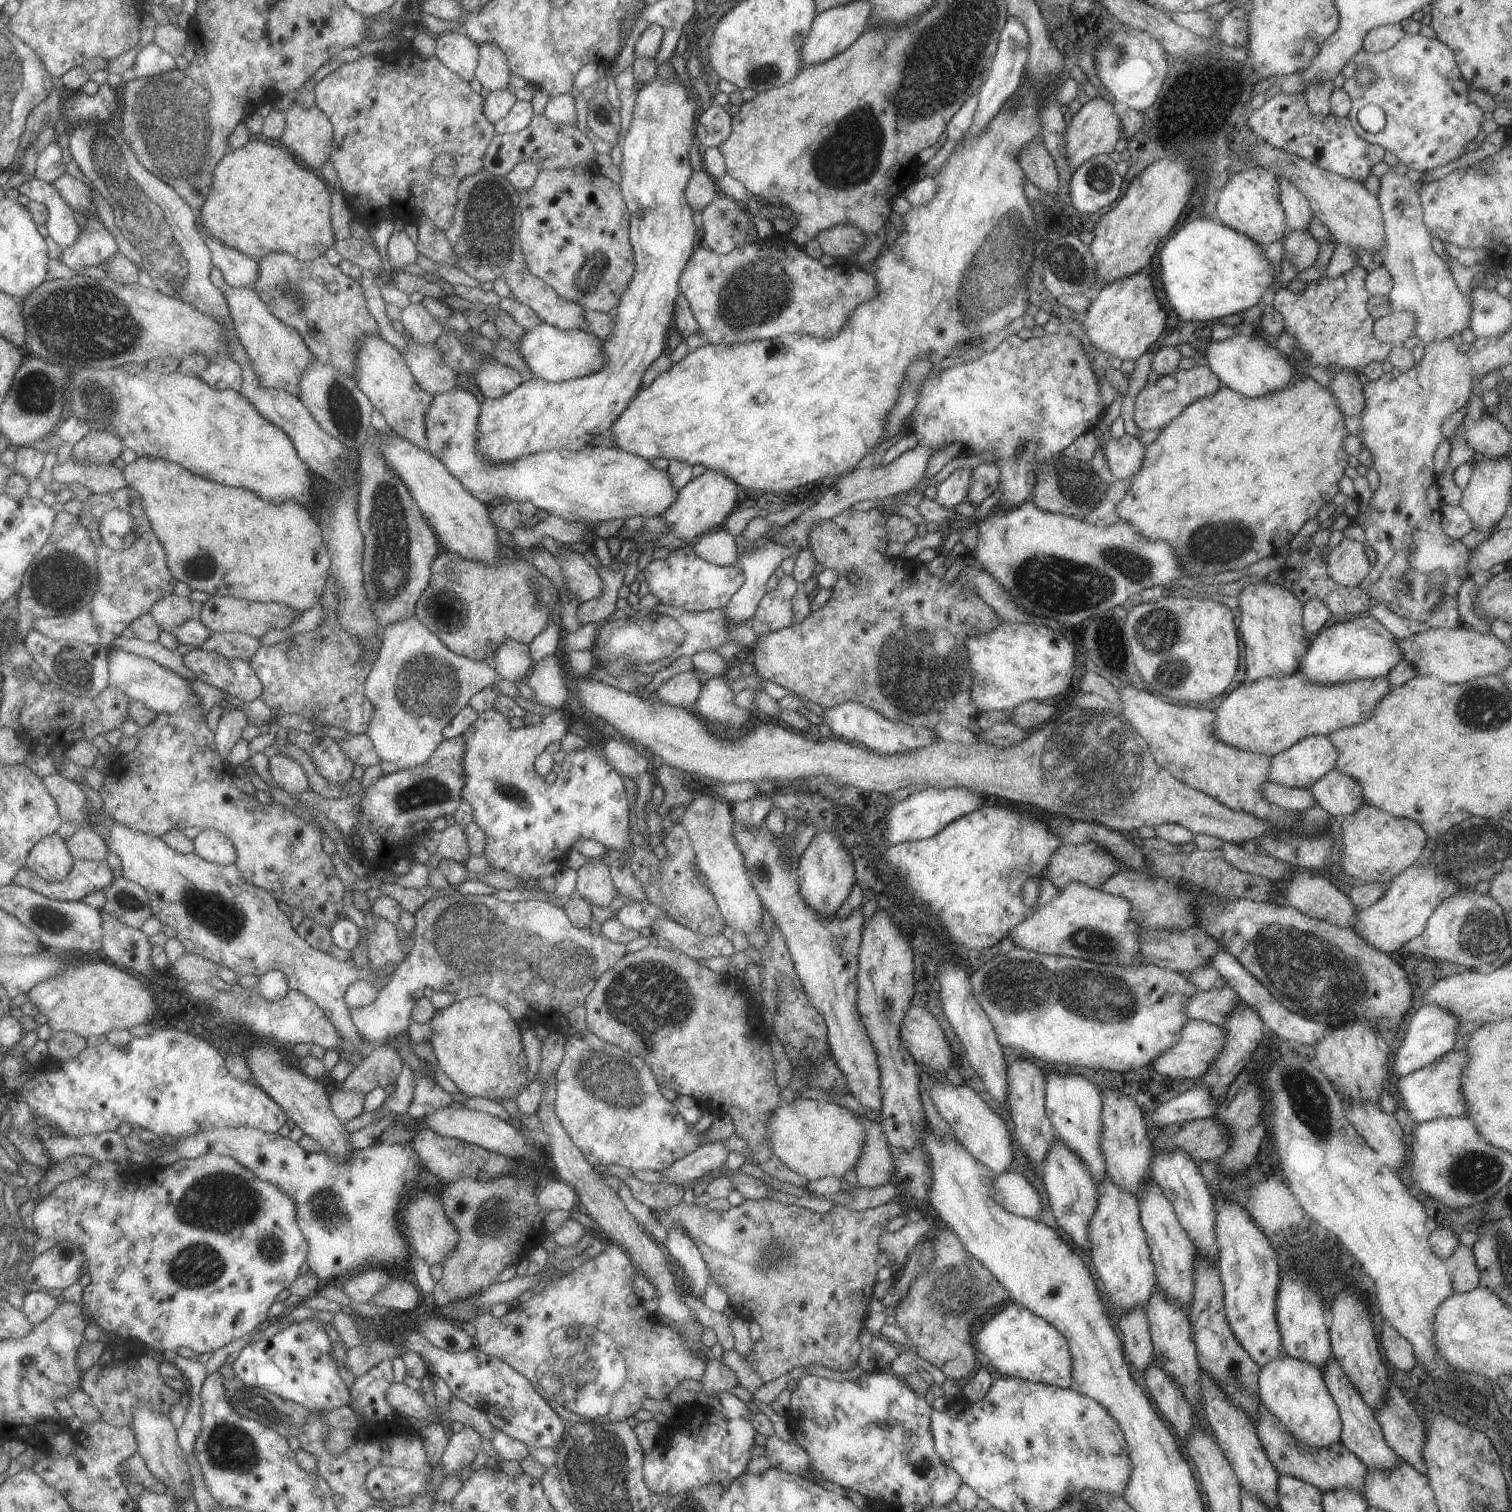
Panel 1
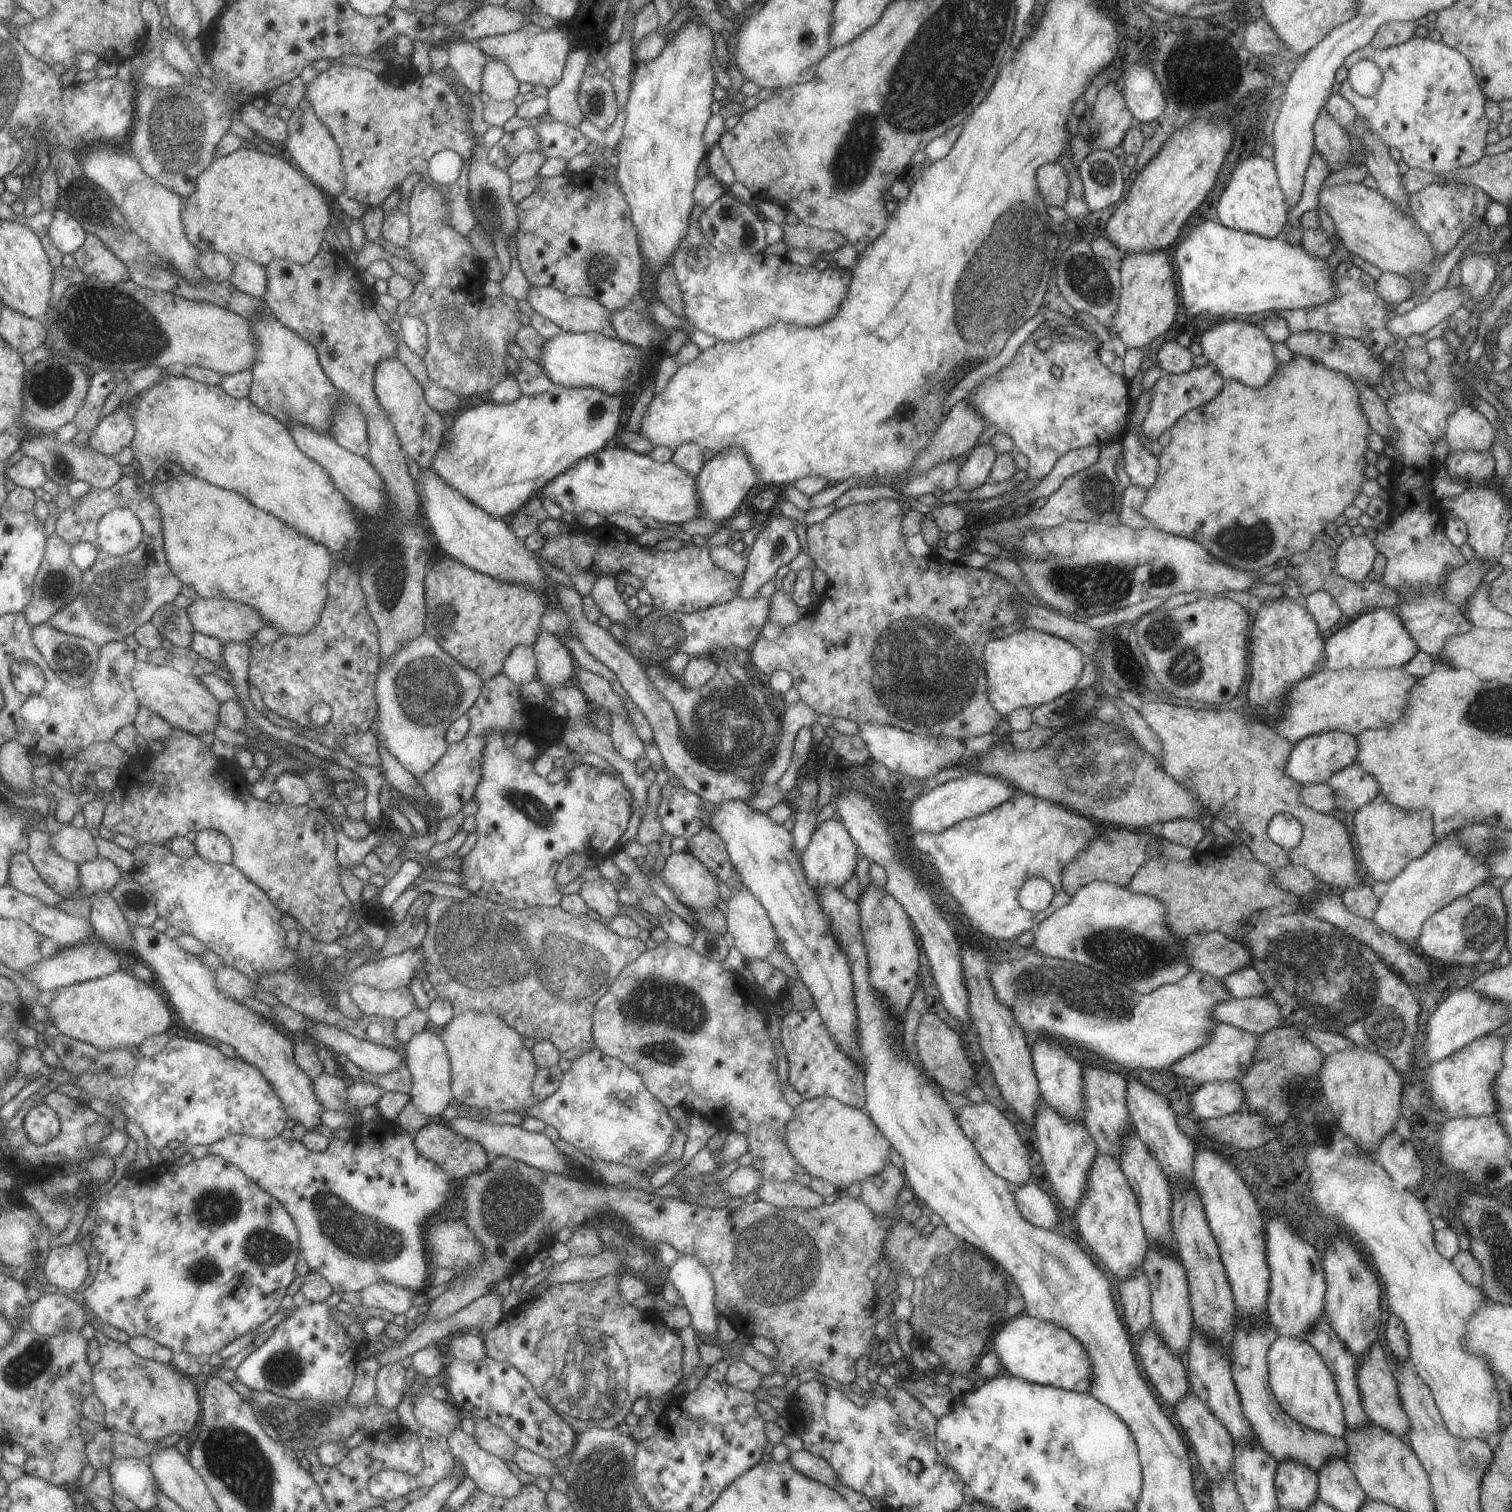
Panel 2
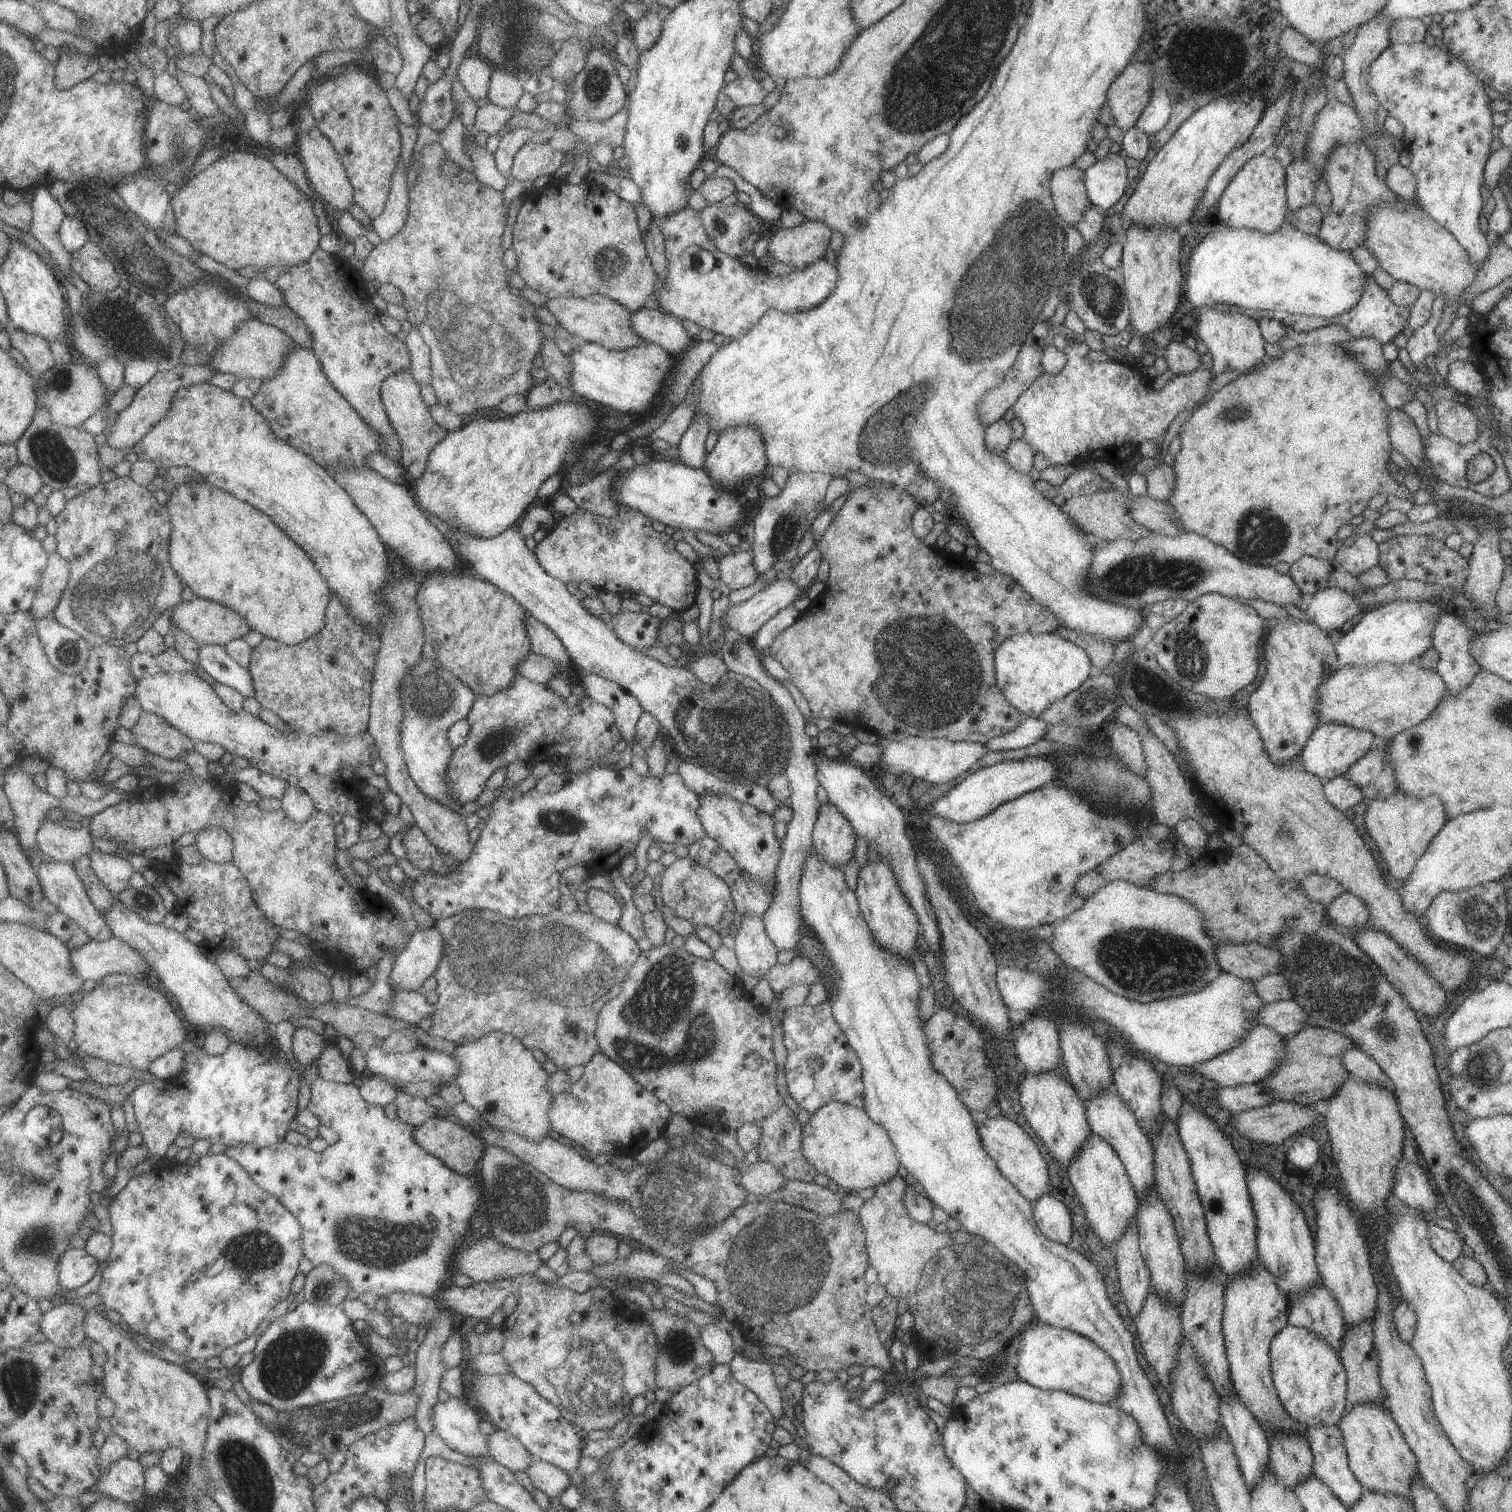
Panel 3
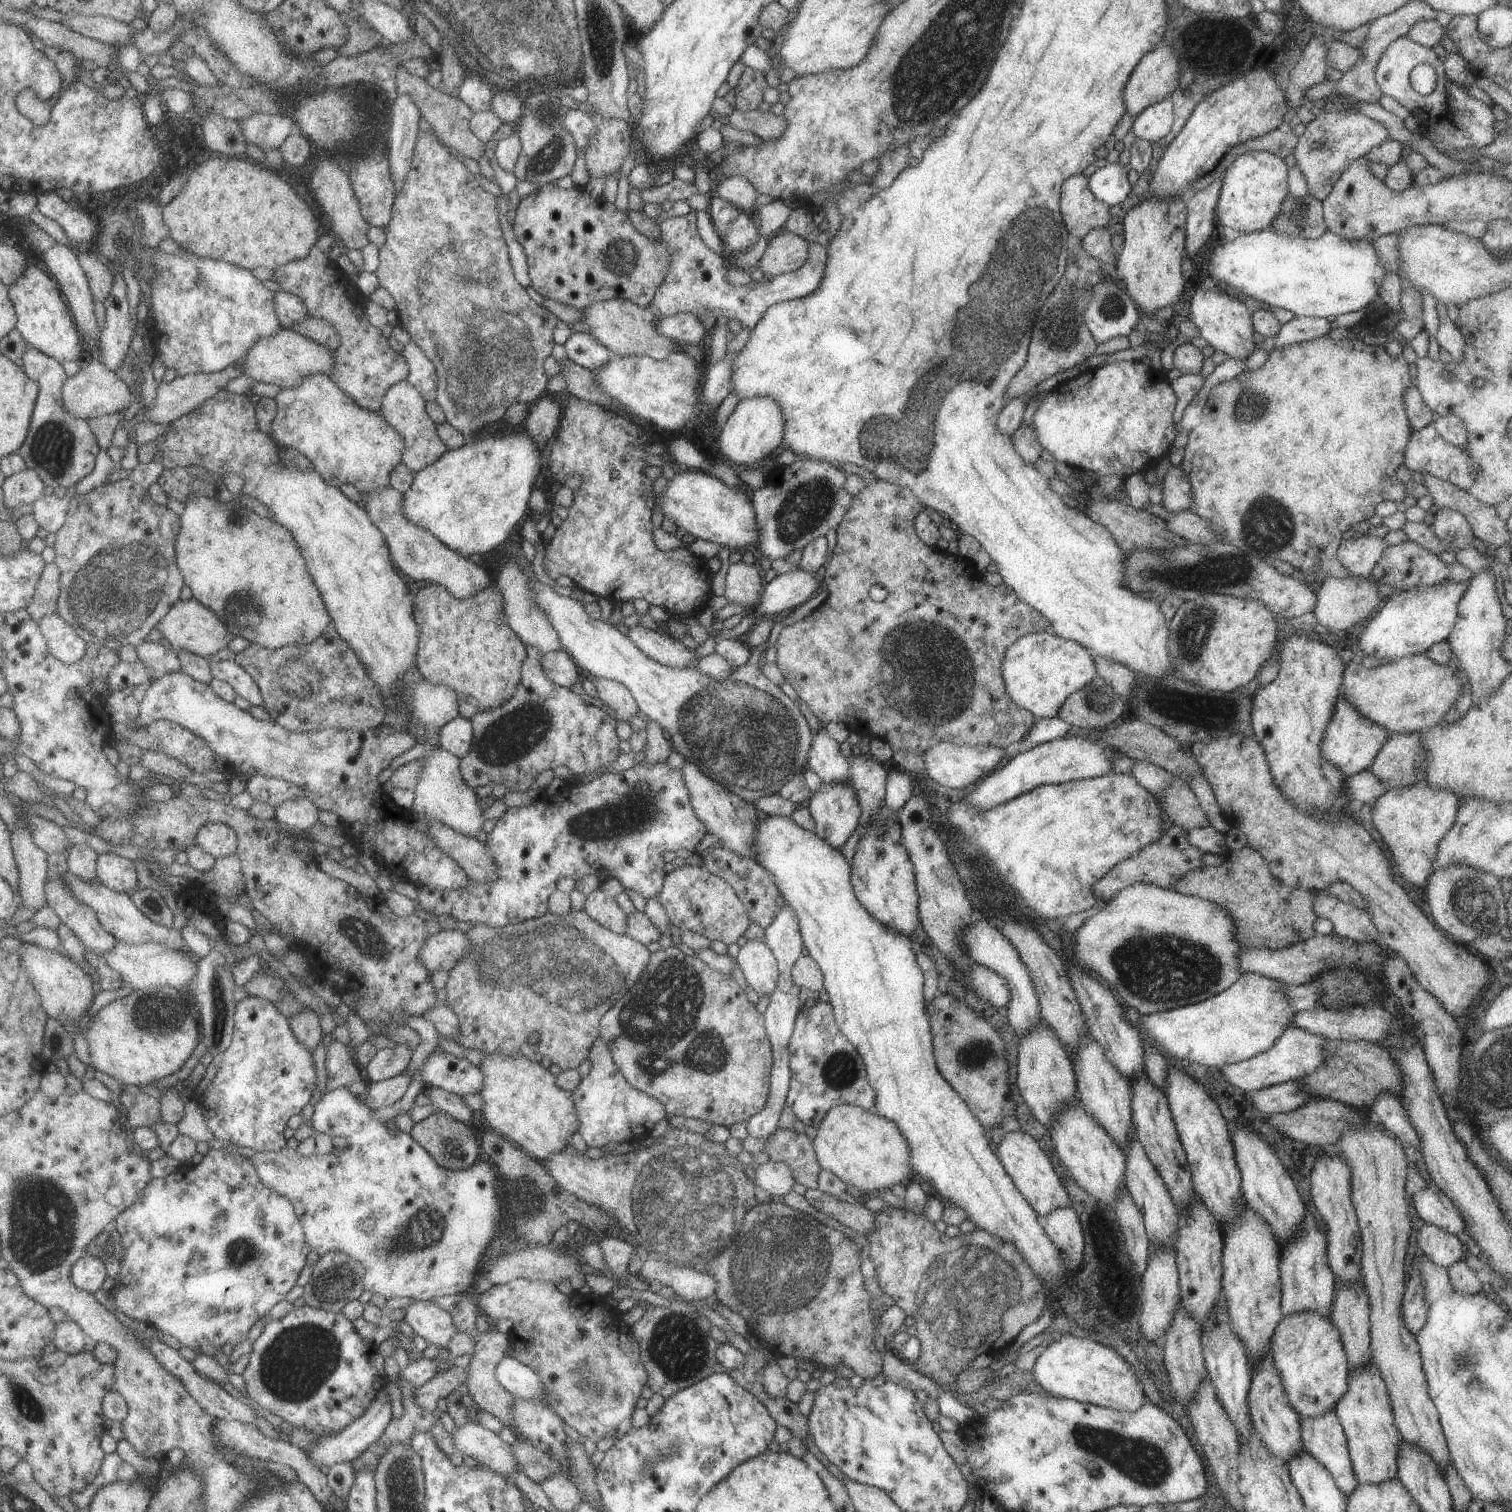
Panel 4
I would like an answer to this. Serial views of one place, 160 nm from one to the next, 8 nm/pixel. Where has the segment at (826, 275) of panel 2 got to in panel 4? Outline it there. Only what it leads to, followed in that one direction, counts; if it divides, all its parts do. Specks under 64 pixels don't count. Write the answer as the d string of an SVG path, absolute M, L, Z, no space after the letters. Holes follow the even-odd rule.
M696 211L666 218L659 227L661 238L669 248L671 261L650 306L666 316L690 313L700 317L706 312L713 312L717 317L724 315L729 320L739 320L742 329L753 329L770 306L812 294L819 287L827 263L827 248L821 243L810 243L806 262L798 270L773 276L766 283L731 286L725 278L728 266L723 264L723 258L717 250L710 249L696 231Z

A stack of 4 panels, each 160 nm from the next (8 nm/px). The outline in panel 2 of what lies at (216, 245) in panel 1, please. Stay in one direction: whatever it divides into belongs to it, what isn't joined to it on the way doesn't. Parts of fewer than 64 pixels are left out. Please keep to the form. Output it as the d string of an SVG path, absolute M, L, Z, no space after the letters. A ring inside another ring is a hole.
M248 258L234 263L229 282L241 292L258 299L263 299L268 286L265 267Z

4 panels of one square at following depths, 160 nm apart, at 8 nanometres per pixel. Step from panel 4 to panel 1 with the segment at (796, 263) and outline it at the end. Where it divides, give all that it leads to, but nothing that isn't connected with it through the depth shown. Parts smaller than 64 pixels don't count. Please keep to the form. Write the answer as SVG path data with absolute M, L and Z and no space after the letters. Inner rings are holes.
M837 224L821 230L815 238L824 253L834 258L850 258L865 243L865 234L856 227Z

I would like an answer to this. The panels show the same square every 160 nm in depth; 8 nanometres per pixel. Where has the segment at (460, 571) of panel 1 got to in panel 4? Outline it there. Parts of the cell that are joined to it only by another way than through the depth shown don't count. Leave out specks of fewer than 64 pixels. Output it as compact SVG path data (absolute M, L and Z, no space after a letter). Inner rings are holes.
M430 583L413 597L413 615L419 626L417 668L428 682L447 686L456 692L460 717L471 719L479 712L498 708L516 694L527 646L506 624L503 596L498 588L492 586L469 599L457 599L443 586Z

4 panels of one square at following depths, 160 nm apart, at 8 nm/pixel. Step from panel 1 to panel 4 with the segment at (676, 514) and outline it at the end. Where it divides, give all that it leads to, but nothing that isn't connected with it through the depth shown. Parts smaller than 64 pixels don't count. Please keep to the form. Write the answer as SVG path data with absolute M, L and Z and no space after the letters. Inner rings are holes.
M750 397L742 399L722 428L719 437L720 455L738 469L755 466L754 464L756 462L758 463L761 460L766 460L776 448L782 446L784 431L785 418L780 405L774 399L770 397Z

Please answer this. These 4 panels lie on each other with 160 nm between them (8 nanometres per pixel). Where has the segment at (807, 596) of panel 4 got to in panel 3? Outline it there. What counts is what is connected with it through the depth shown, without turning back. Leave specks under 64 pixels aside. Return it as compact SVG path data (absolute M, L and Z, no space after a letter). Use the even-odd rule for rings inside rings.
M777 579L749 600L730 603L722 617L726 634L751 641L764 624L804 594L792 580Z

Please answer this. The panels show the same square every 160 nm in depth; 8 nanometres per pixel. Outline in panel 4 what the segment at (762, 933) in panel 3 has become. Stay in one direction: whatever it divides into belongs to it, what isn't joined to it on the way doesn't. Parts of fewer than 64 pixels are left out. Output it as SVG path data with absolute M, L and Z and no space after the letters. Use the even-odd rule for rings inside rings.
M747 940L736 958L749 986L758 995L770 995L777 989L779 966L770 947L760 940Z

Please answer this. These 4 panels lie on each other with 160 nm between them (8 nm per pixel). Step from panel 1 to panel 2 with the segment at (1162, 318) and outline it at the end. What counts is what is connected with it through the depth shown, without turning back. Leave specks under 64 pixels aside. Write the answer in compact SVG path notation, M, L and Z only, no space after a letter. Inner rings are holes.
M1166 249L1150 254L1123 256L1119 264L1120 284L1118 312L1110 318L1110 335L1118 336L1127 349L1140 350L1170 330L1176 320L1178 300L1175 270Z

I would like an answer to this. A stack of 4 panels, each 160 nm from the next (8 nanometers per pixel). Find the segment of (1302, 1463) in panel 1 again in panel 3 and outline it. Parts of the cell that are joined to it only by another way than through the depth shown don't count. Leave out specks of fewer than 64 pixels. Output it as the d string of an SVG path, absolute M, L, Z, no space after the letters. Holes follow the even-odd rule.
M1260 1259L1254 1262L1250 1272L1228 1281L1224 1298L1222 1329L1231 1380L1238 1398L1252 1411L1266 1432L1296 1431L1307 1438L1306 1426L1295 1421L1277 1398L1272 1379L1270 1346L1274 1336L1288 1325L1289 1300L1278 1290L1276 1280Z

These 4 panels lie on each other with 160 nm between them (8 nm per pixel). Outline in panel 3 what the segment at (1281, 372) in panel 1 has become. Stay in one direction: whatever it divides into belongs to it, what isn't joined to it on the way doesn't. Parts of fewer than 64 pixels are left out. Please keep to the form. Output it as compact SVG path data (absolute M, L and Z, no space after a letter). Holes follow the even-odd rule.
M1205 306L1197 308L1198 318L1196 318L1197 333L1199 340L1206 344L1210 354L1213 356L1213 366L1211 370L1214 375L1228 372L1230 368L1234 370L1248 370L1258 366L1267 360L1261 328L1258 320L1246 315L1244 311L1230 309L1224 311L1217 306Z

